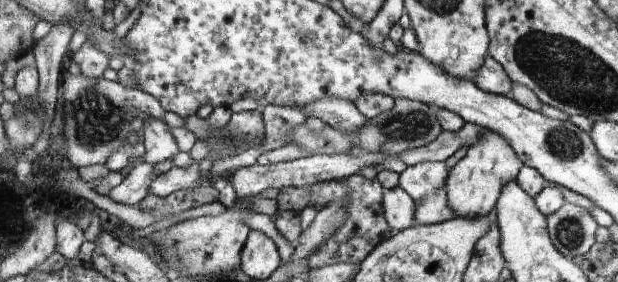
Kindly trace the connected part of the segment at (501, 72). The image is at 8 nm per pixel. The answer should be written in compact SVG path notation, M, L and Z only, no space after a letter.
M491 55L486 57L478 74L475 74L474 82L483 91L511 97L513 81L503 65Z

